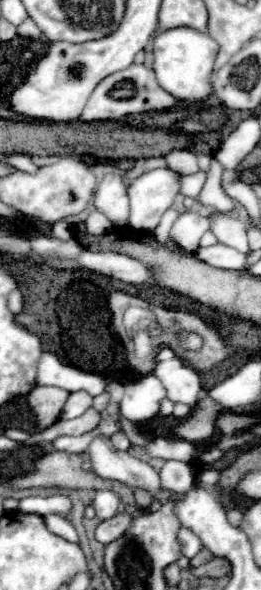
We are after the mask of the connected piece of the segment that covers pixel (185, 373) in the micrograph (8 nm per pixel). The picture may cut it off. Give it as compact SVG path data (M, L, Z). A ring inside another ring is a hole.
M163 347L157 355L157 369L155 373L165 389L167 397L173 403L185 403L189 407L195 407L199 403L201 393L201 381L195 369L191 369L185 361L181 361L171 349Z

